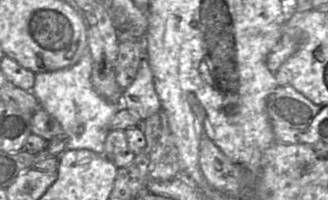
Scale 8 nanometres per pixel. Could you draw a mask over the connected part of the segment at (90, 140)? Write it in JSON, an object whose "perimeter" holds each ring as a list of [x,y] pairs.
{"perimeter":[[[87,50],[74,65],[52,72],[35,73],[33,88],[30,90],[37,98],[40,107],[53,116],[68,137],[66,150],[87,149],[104,155],[105,141],[110,123],[119,105],[103,99],[91,83],[92,57]]]}

